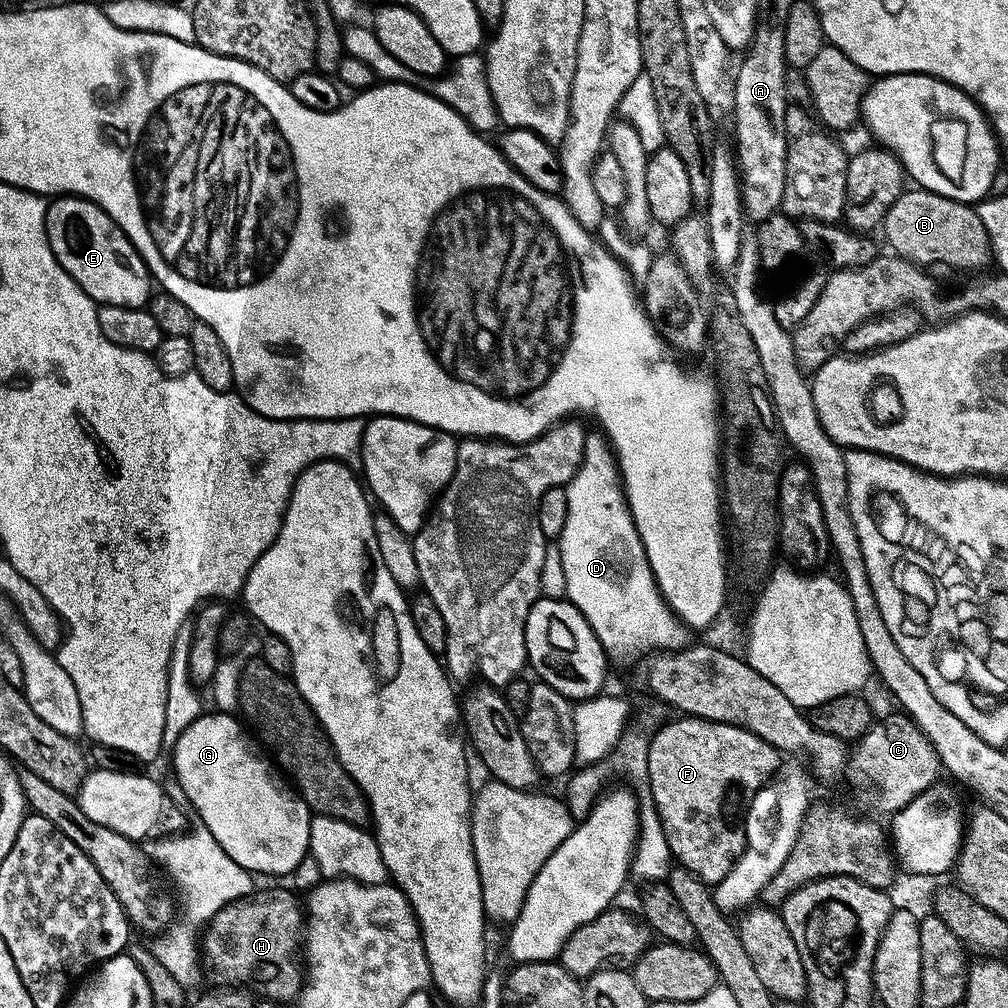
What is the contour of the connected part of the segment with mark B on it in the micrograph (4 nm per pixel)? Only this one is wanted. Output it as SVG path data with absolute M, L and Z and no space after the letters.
M905 191L894 202L888 216L883 220L882 233L884 232L889 246L896 251L893 253L899 259L907 260L908 263L925 270L931 269L932 260L941 260L946 267L953 268L956 272L976 272L979 268L986 267L988 263L990 265L993 263L992 244L975 207L947 200L933 192L915 191Z

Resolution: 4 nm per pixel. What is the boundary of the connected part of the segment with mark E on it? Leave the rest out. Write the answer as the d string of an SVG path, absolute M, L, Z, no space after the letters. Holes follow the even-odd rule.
M74 196L49 203L46 230L60 265L100 306L144 308L154 295L154 281L130 238L96 204ZM153 288L153 289L152 289Z

